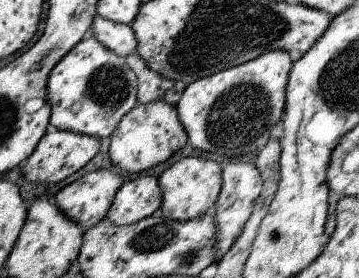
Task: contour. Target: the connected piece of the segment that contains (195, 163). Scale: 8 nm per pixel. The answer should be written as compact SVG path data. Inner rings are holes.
M185 157L173 163L158 177L162 188L161 214L169 220L187 221L199 218L214 208L221 194L221 165L201 157Z

